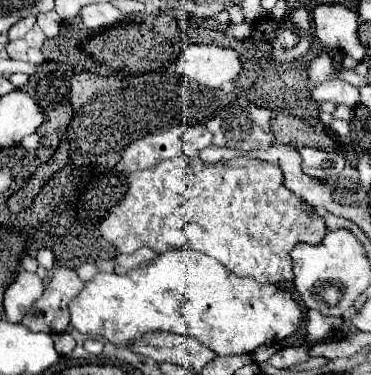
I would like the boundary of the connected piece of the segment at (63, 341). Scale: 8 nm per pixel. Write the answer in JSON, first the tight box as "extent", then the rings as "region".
{"extent":[52,333,76,356],"region":[[[53,333],[52,339],[56,351],[62,356],[70,354],[76,347],[76,341],[69,333]]]}

